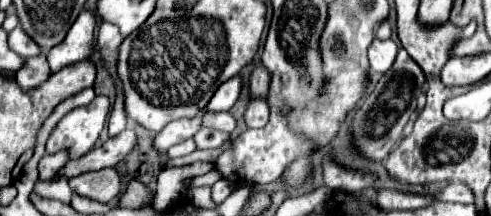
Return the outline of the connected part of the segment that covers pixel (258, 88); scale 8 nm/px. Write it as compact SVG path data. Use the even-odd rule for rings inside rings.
M258 65L258 67L252 69L252 73L250 73L250 85L248 85L248 89L250 89L250 101L262 99L262 101L268 103L270 79L272 79L272 77L270 77L270 71L268 71L266 67Z

